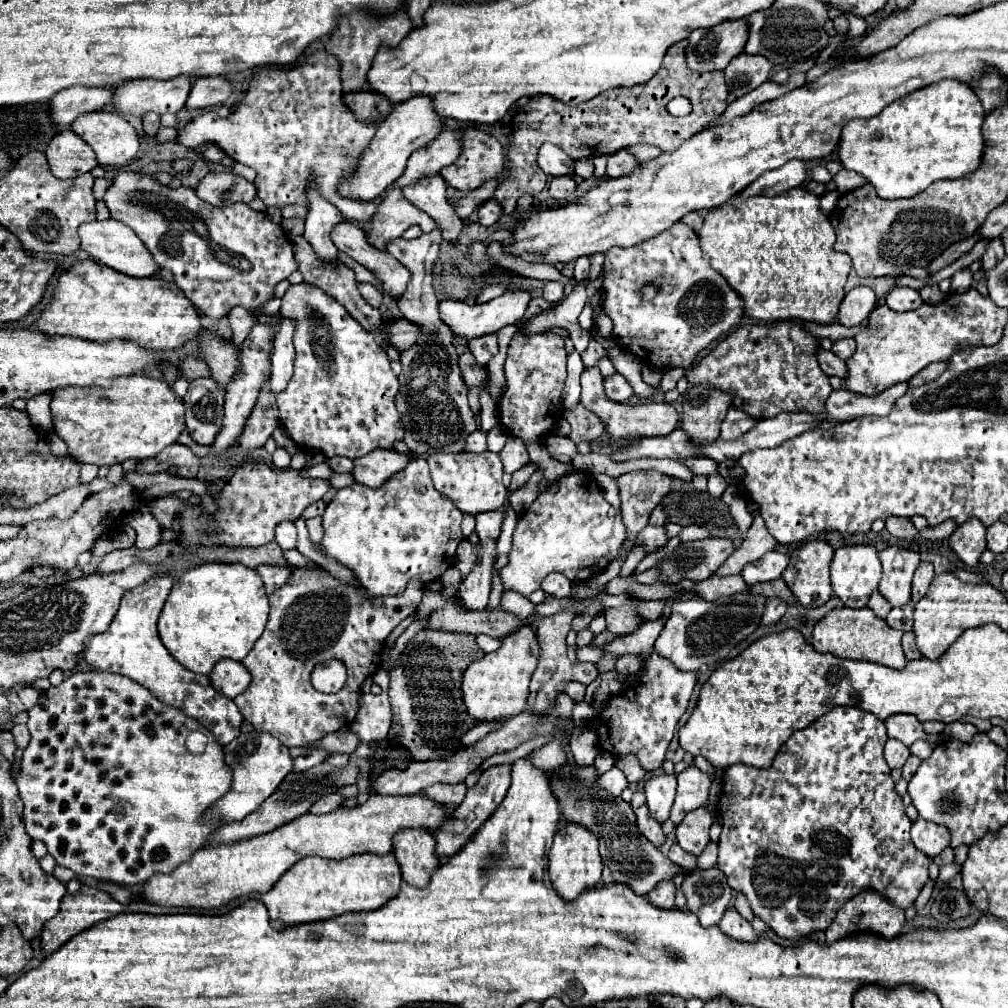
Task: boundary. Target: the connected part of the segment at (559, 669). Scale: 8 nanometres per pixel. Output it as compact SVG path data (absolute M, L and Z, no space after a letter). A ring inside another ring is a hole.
M566 610L566 612L550 616L550 618L540 618L540 622L538 622L538 630L536 632L538 632L538 638L540 638L542 652L540 652L538 668L536 668L536 672L532 676L532 682L530 682L530 696L528 696L526 712L544 714L548 710L548 706L552 704L552 700L556 698L556 694L564 692L564 684L566 682L576 680L576 682L582 682L584 686L588 686L592 680L596 680L600 676L598 664L583 662L573 665L566 658L566 634L570 632L572 618L574 618L572 610Z

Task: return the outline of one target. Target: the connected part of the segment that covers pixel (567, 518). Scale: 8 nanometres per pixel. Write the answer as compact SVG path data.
M580 472L562 476L560 480L552 482L544 492L540 492L538 498L518 518L512 552L508 554L508 564L500 570L504 592L514 590L522 596L530 596L534 590L540 588L542 580L556 570L564 572L572 582L584 582L590 576L600 574L618 556L624 538L626 538L626 526L622 524L622 516L618 516L618 510L614 510L604 500L602 488L596 484L594 476L580 474Z

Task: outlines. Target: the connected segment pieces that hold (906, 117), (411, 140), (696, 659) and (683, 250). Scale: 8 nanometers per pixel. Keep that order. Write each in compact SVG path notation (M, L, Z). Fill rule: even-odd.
M942 80L926 88L914 90L912 94L888 104L880 114L872 118L850 120L842 128L838 144L838 160L842 168L860 174L868 184L876 188L880 198L906 198L922 192L932 182L956 180L974 172L982 160L984 138L980 132L984 110L974 90L958 80Z
M414 96L414 98L408 98L406 102L392 106L388 120L384 120L384 124L378 126L374 140L370 142L368 150L362 154L358 172L340 186L340 194L348 198L358 198L358 200L372 200L380 196L396 178L402 176L408 156L416 152L416 148L428 146L446 128L448 128L446 118L434 112L432 96Z
M746 590L714 602L702 598L676 602L670 620L654 644L654 650L658 656L672 660L672 664L676 664L676 668L682 672L698 672L702 666L712 666L718 660L726 658L740 640L750 636L760 626L764 600L764 596Z
M676 222L668 230L660 232L660 236L654 236L652 240L642 240L632 248L610 248L606 252L604 272L606 280L602 286L602 310L614 322L614 338L620 340L620 344L628 352L632 352L644 364L656 370L690 366L700 350L704 350L712 340L732 330L744 314L738 294L728 286L722 274L710 268L708 258L702 254L698 246L698 234L684 222ZM648 282L654 282L656 286L660 286L660 290L672 290L672 294L658 294L652 302L642 302L636 292L640 286Z

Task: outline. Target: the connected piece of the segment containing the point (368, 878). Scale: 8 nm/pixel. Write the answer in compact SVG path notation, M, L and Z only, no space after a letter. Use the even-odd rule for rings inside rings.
M356 854L344 860L310 856L284 872L284 876L264 896L260 896L260 900L266 904L272 924L276 928L284 928L304 922L328 920L348 912L378 910L400 892L400 884L400 866L392 854Z

